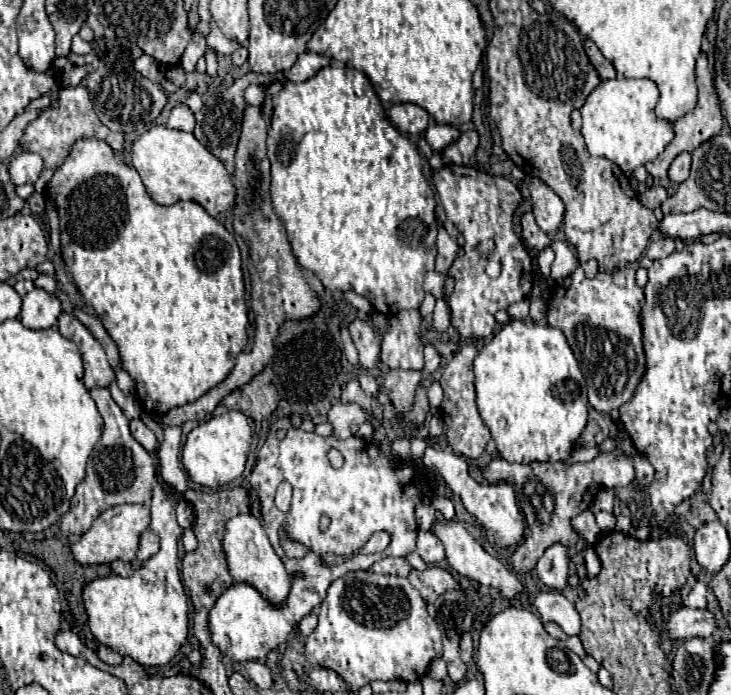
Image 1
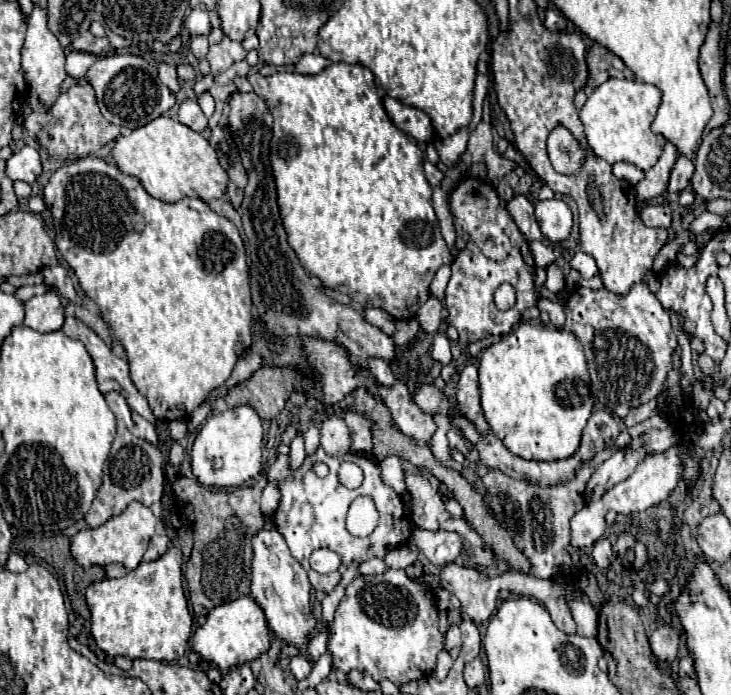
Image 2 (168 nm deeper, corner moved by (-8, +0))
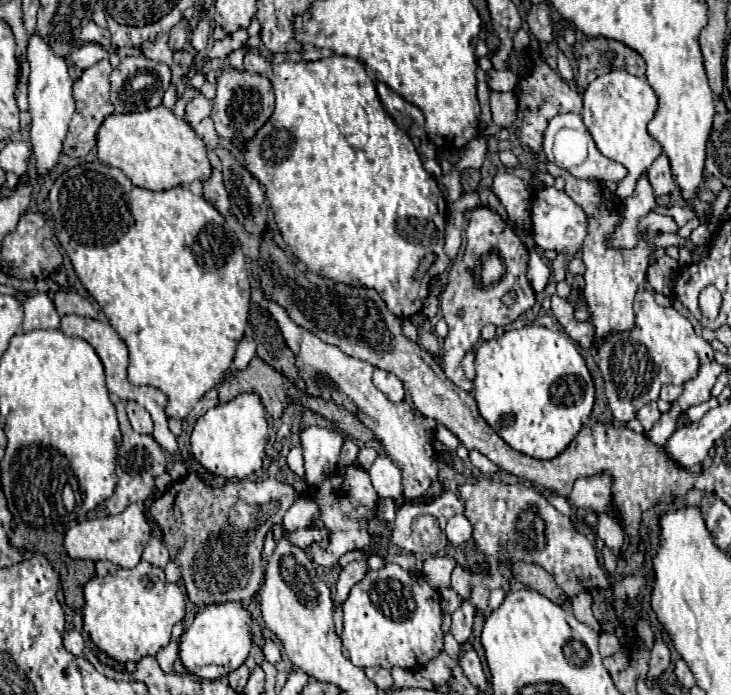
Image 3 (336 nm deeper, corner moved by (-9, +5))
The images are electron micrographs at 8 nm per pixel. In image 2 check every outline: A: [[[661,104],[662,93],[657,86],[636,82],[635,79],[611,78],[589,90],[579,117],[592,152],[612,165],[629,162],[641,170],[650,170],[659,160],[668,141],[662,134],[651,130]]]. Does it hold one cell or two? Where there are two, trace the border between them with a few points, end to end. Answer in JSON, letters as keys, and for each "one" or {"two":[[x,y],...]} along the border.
{"A":"one"}

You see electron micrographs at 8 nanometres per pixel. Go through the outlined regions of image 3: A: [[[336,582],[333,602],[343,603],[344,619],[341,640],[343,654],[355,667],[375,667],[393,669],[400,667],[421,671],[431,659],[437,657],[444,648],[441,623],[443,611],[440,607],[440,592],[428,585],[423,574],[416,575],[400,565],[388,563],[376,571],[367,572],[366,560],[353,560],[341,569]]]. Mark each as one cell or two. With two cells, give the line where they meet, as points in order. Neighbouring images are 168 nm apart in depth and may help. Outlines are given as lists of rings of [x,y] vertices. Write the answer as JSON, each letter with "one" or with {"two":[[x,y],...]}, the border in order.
{"A":{"two":[[367,572],[350,589],[345,600],[342,602]]}}

